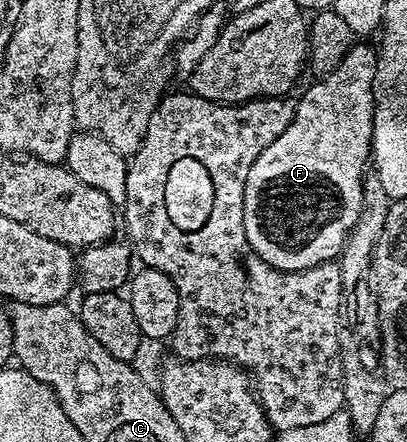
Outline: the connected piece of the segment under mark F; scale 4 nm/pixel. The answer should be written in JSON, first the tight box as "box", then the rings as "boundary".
{"box":[244,43,379,273],"boundary":[[[370,43],[353,45],[331,73],[319,76],[315,85],[307,87],[306,94],[297,98],[288,131],[276,143],[264,147],[260,159],[248,171],[248,183],[244,183],[244,235],[248,235],[252,251],[272,267],[295,273],[335,260],[360,219],[362,180],[372,161],[374,144],[374,85],[378,81],[379,55],[375,46],[373,49],[366,44]]]}

